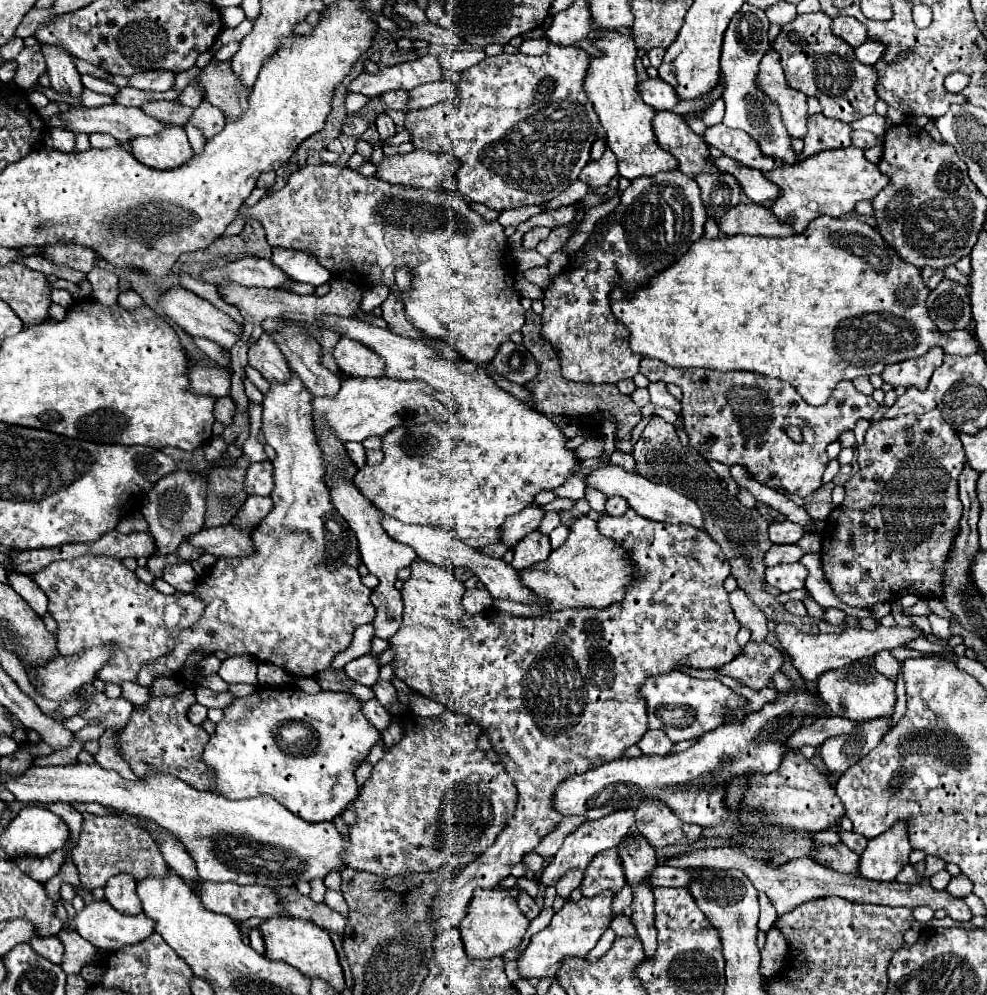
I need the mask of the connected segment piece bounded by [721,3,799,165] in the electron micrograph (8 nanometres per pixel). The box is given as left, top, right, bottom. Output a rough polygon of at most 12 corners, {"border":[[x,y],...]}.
{"border":[[745,3],[721,53],[723,123],[763,155],[799,161],[779,107],[757,87],[771,49],[765,11]]}

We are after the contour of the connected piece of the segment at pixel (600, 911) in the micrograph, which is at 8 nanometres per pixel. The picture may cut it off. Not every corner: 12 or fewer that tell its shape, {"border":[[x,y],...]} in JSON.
{"border":[[613,891],[567,901],[517,959],[523,979],[555,977],[613,921]]}

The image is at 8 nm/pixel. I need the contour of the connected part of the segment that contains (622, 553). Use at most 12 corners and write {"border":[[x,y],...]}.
{"border":[[581,517],[567,541],[519,577],[551,607],[513,615],[621,603],[637,567]]}

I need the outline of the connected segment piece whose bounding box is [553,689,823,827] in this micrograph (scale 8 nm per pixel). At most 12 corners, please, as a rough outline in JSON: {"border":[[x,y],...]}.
{"border":[[779,693],[683,753],[571,775],[561,815],[601,819],[639,799],[701,827],[729,819],[725,783],[775,771],[819,695]]}

